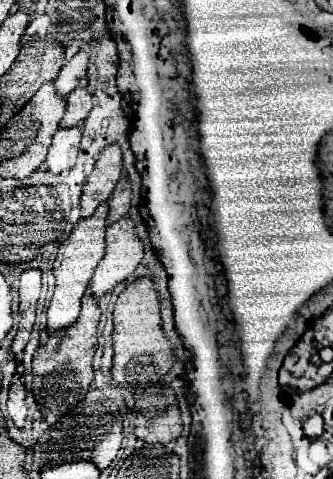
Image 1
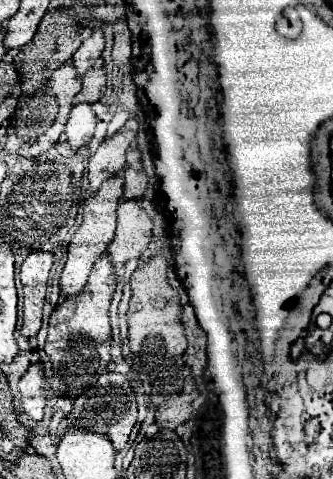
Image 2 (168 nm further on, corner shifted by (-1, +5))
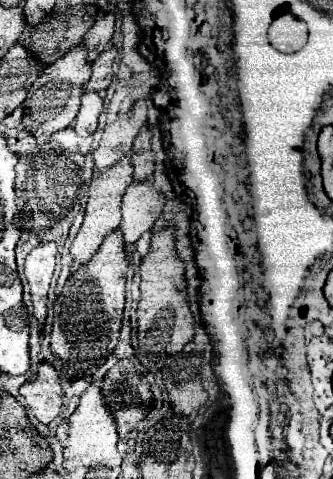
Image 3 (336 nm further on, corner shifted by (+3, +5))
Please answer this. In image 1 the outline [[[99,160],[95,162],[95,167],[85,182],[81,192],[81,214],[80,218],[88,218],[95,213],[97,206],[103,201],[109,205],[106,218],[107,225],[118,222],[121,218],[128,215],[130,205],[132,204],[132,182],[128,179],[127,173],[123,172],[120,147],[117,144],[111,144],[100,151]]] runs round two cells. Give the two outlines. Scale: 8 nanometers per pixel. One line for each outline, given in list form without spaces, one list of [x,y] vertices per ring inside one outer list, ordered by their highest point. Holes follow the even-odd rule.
[[[111,144],[100,151],[99,160],[85,182],[81,192],[80,218],[88,218],[95,213],[97,206],[103,201],[109,201],[111,194],[122,176],[120,147]]]
[[[123,172],[109,201],[106,201],[106,204],[109,205],[106,218],[107,225],[114,224],[114,222],[118,222],[118,220],[128,215],[130,205],[132,204],[132,189],[132,182],[128,179],[127,173]]]

